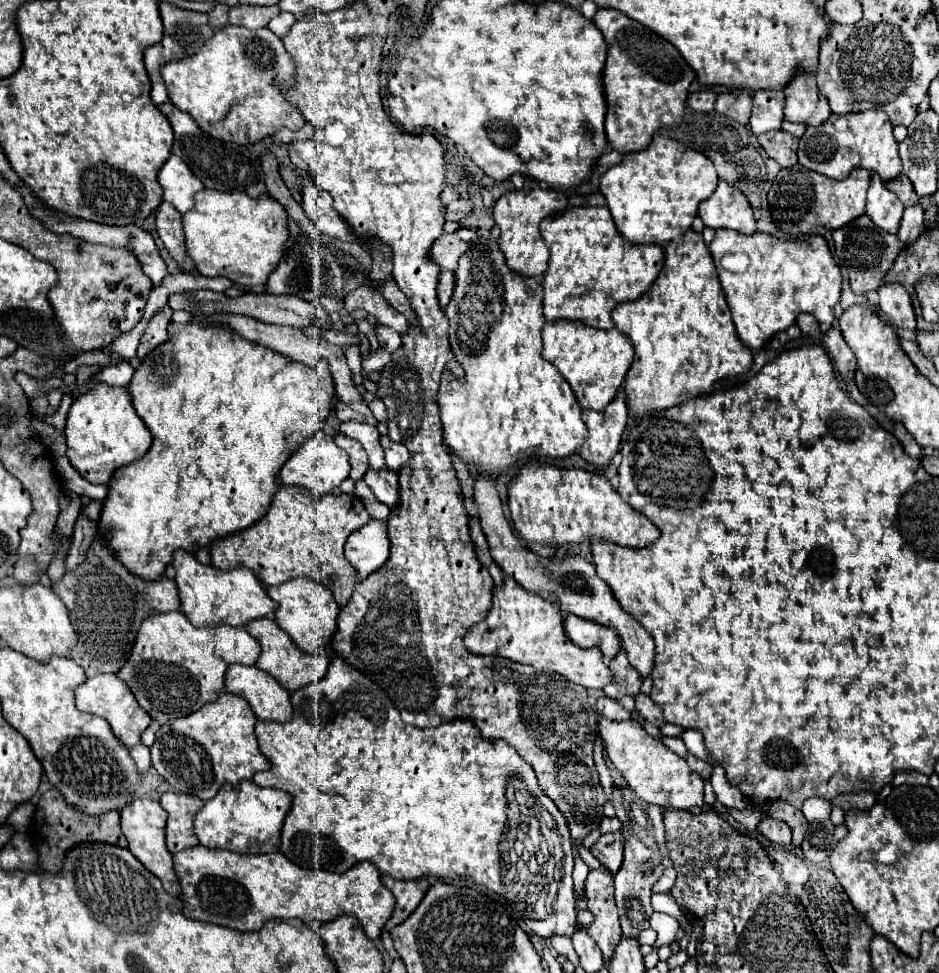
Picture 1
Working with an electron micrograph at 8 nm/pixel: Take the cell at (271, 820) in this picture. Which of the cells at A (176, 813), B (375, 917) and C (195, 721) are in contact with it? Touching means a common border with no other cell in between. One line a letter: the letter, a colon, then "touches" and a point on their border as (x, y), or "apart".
A: touches (193, 824)
B: touches (236, 852)
C: touches (226, 784)

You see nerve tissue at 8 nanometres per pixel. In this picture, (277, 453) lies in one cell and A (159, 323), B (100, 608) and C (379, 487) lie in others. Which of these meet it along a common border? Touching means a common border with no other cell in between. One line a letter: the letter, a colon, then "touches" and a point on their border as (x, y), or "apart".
A: touches (159, 344)
B: touches (123, 565)
C: apart

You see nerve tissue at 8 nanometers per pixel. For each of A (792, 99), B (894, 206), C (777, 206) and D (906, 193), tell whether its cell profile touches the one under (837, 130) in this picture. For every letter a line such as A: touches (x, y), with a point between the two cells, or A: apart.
A: touches (820, 124)
B: touches (878, 175)
C: touches (829, 177)
D: touches (893, 179)

